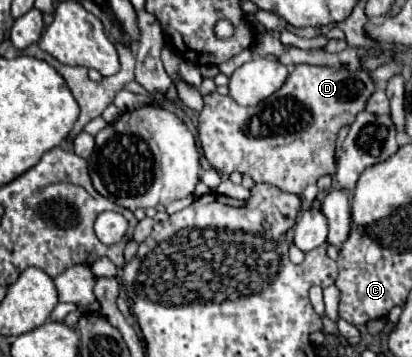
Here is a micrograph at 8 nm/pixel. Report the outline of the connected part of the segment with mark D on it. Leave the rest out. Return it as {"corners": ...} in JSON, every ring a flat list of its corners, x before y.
{"corners":[[298,64,298,66,290,72,286,84,284,84,276,94,272,94,272,98,266,98,264,102,260,102,260,104,256,104,256,106,244,108,244,106,236,104,230,96,220,96,218,92,204,96,204,110,200,112,198,140,200,140,200,146,202,146,202,150,204,150,204,156,208,158,208,162,212,164,212,168,216,168,220,174,226,174,226,176,228,176,230,172,238,170,240,174,248,174,254,182,268,182,268,184,280,186,280,190,288,190,288,192,294,192,294,194,302,194,304,188,306,188,308,184,316,184,320,176,324,176,324,174,330,174,330,176,332,176,332,174,336,172,336,158,334,158,334,154,336,154,336,138,338,138,338,132,340,132,342,126,350,126,350,124,354,122,356,114,364,110,364,106,366,106,368,98,374,94,374,90,376,90,376,84,374,84,374,80,372,80,372,76,370,76,370,70,366,70,366,68,358,68,358,70,352,72,352,70,348,70,348,68,330,68,330,66]]}

